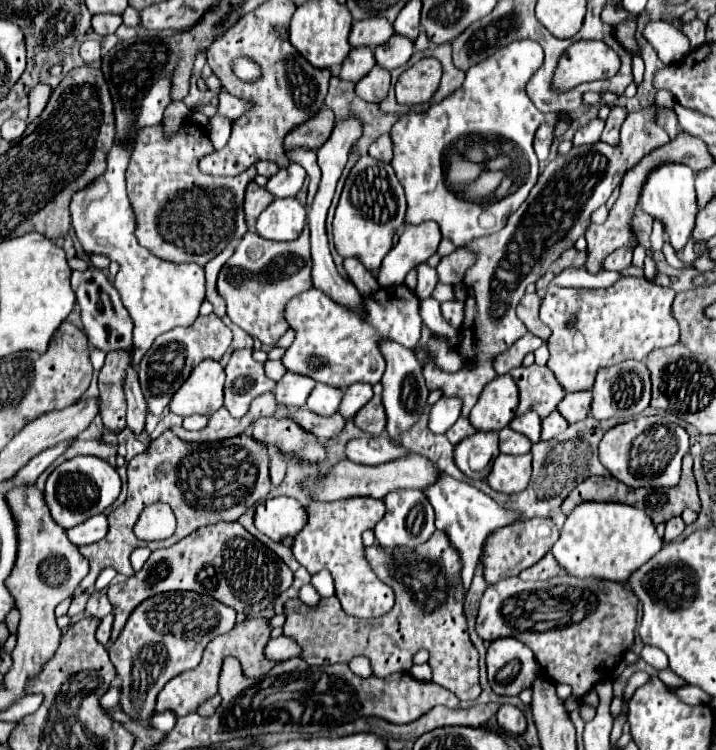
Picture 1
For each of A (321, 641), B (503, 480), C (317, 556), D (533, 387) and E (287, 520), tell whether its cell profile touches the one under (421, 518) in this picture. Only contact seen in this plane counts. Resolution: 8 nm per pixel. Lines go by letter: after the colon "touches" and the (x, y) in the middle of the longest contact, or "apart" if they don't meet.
A: touches (423, 541)
B: apart
C: touches (383, 515)
D: apart
E: apart

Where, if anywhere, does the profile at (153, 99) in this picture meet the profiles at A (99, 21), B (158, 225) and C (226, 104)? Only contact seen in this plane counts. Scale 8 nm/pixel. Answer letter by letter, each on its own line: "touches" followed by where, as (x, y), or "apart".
A: apart
B: touches (149, 126)
C: apart

